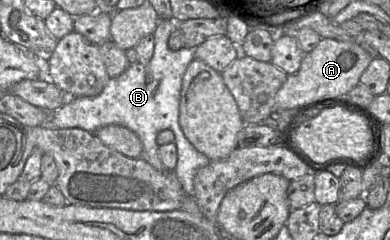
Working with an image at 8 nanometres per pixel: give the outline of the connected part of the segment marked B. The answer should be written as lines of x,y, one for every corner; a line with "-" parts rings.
174,17
170,19
162,19
158,21
154,35
154,53
151,60
147,64
136,62
130,66
118,77
110,78
103,91
94,97
69,97
66,102
57,110
49,112
47,124
44,126
53,129
65,128
80,128
90,133
95,133
99,128
106,125
121,125
133,131
142,143
142,156
145,161
152,165
155,169
161,171
166,170
160,160
158,154
159,145
157,144
157,135
160,131
169,129
174,133
174,143
177,148
177,164
173,170
179,179
186,197
181,209
194,215
201,215
201,210
193,197
193,181
197,171
209,164
210,160
204,154
198,152
194,146
185,137
179,125
179,105
180,94
182,88
183,75
195,58
195,48
181,48
173,51
168,47
168,40
170,35
178,28
180,28
179,21

